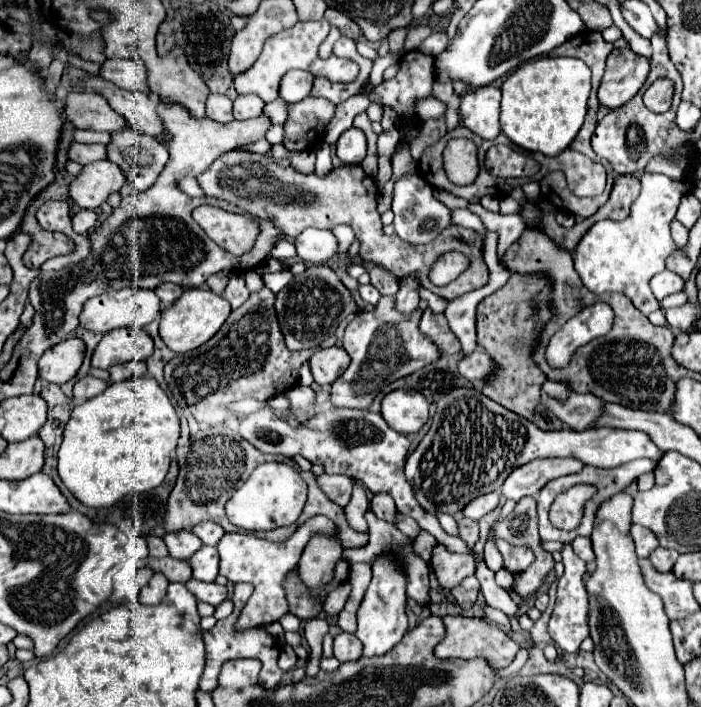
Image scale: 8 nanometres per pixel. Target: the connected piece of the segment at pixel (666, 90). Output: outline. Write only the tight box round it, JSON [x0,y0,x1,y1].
[644,79,674,113]

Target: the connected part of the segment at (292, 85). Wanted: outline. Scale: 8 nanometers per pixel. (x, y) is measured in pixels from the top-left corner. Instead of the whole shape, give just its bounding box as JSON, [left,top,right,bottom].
[280,71,314,103]

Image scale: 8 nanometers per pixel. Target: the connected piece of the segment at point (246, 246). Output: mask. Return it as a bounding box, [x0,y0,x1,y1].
[192,205,258,255]

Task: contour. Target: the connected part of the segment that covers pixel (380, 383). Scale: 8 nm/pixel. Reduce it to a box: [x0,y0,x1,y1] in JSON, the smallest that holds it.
[330,297,440,409]

